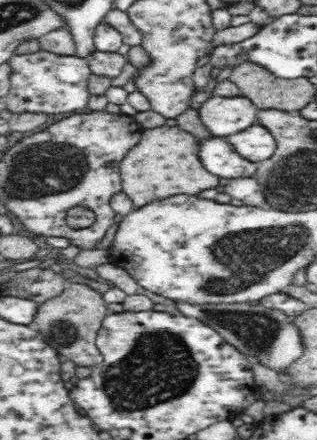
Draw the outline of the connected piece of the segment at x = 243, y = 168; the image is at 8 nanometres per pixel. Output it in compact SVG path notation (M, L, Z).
M212 136L202 141L200 159L204 167L218 177L236 179L236 177L254 177L256 174L257 162L244 161L244 157L236 153L232 145L228 145L228 140L222 137Z

